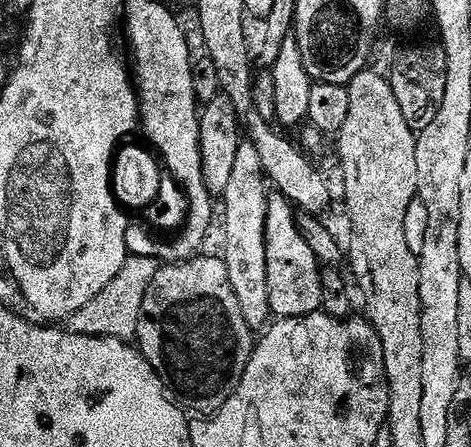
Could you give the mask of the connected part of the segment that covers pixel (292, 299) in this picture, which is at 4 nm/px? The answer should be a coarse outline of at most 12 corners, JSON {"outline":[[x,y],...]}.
{"outline":[[267,199],[266,286],[275,318],[319,312],[321,275],[295,206]]}

